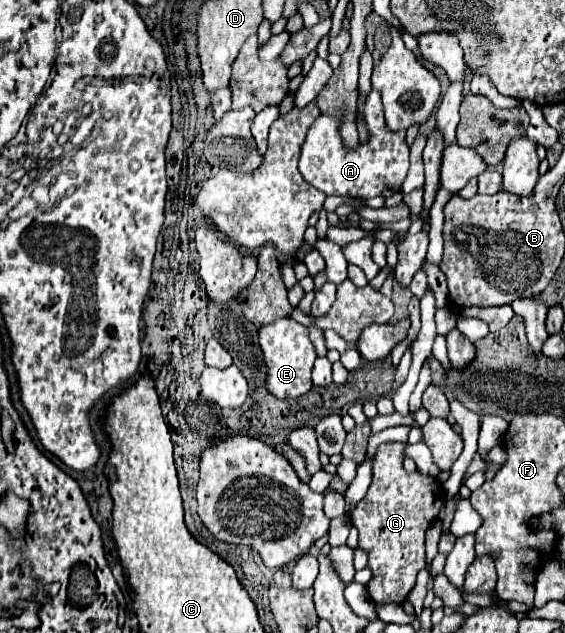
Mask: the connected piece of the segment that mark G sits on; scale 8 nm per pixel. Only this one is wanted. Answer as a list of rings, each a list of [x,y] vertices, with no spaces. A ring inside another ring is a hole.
[[[388,442],[376,448],[372,484],[366,496],[348,514],[352,526],[358,528],[358,548],[370,556],[368,566],[372,568],[372,580],[366,588],[376,604],[400,604],[410,594],[416,574],[426,568],[424,532],[436,520],[444,504],[444,490],[436,478],[418,472],[408,474],[402,468],[404,448],[404,442]]]

